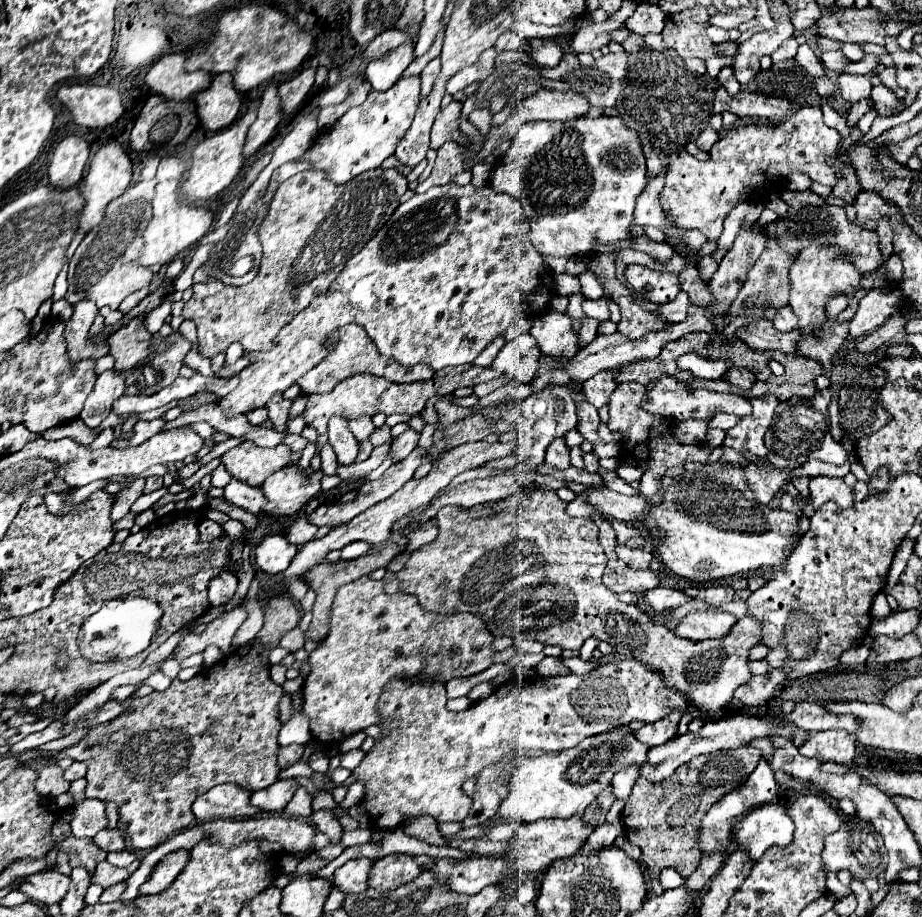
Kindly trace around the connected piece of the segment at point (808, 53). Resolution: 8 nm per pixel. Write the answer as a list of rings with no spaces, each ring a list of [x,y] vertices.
[[[802,44],[802,46],[798,48],[798,54],[794,56],[794,60],[796,60],[812,78],[824,74],[824,66],[822,66],[820,56],[818,56],[808,44]]]

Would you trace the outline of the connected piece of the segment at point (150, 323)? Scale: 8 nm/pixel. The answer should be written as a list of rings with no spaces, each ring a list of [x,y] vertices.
[[[164,300],[146,318],[144,324],[150,333],[156,333],[165,323],[166,318],[171,315],[172,302]]]

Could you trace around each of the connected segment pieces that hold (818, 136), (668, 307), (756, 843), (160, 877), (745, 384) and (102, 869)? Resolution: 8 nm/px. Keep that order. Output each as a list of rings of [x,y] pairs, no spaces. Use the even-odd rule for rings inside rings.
[[[802,106],[800,110],[788,114],[780,124],[776,126],[766,126],[766,124],[748,124],[748,126],[740,126],[734,130],[728,130],[724,136],[720,136],[720,142],[716,142],[710,150],[710,160],[708,162],[700,162],[696,160],[692,154],[688,154],[686,150],[680,152],[680,156],[670,164],[670,170],[666,174],[666,184],[664,190],[660,194],[660,202],[662,208],[668,208],[674,216],[674,224],[678,228],[684,230],[700,230],[706,234],[706,238],[720,238],[722,234],[722,220],[726,218],[726,214],[740,204],[740,194],[752,186],[759,186],[759,191],[763,188],[766,192],[768,186],[777,183],[780,178],[790,176],[792,172],[802,172],[808,174],[814,182],[826,184],[826,186],[834,186],[836,184],[836,174],[834,170],[826,164],[828,158],[836,158],[836,150],[840,144],[842,136],[824,124],[822,120],[822,110],[818,106]]]
[[[680,290],[680,294],[678,294],[674,300],[662,304],[656,312],[658,312],[664,320],[668,320],[668,322],[682,322],[682,320],[686,318],[688,306],[690,306],[688,294],[684,294],[684,292]]]
[[[764,804],[756,810],[750,810],[748,816],[740,818],[740,822],[736,822],[736,842],[738,846],[748,846],[750,858],[758,860],[770,846],[788,846],[792,842],[792,834],[794,834],[794,822],[786,812],[784,804]]]
[[[176,850],[168,856],[164,856],[156,864],[156,868],[148,876],[148,880],[140,886],[140,894],[158,894],[158,892],[166,890],[176,880],[176,876],[186,868],[188,860],[190,860],[188,850]]]
[[[730,368],[726,374],[728,374],[726,380],[728,380],[730,384],[742,388],[742,390],[748,390],[748,388],[756,382],[756,376],[754,376],[750,370],[744,370],[744,368],[740,368],[740,370],[738,370],[738,368]]]
[[[104,860],[104,862],[100,862],[100,864],[96,866],[96,870],[94,870],[94,874],[92,874],[92,882],[94,882],[94,884],[100,884],[100,886],[104,886],[104,888],[114,886],[114,884],[118,884],[118,882],[128,880],[128,878],[134,874],[134,870],[138,868],[138,864],[140,864],[140,862],[132,862],[128,868],[116,868],[116,866],[112,866],[112,864],[108,864],[108,862]]]

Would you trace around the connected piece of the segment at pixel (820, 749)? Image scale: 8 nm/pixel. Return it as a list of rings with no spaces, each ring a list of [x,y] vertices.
[[[846,730],[816,732],[816,734],[810,734],[804,746],[800,746],[800,754],[808,758],[818,758],[824,762],[832,760],[840,764],[850,764],[854,758],[854,738]]]

